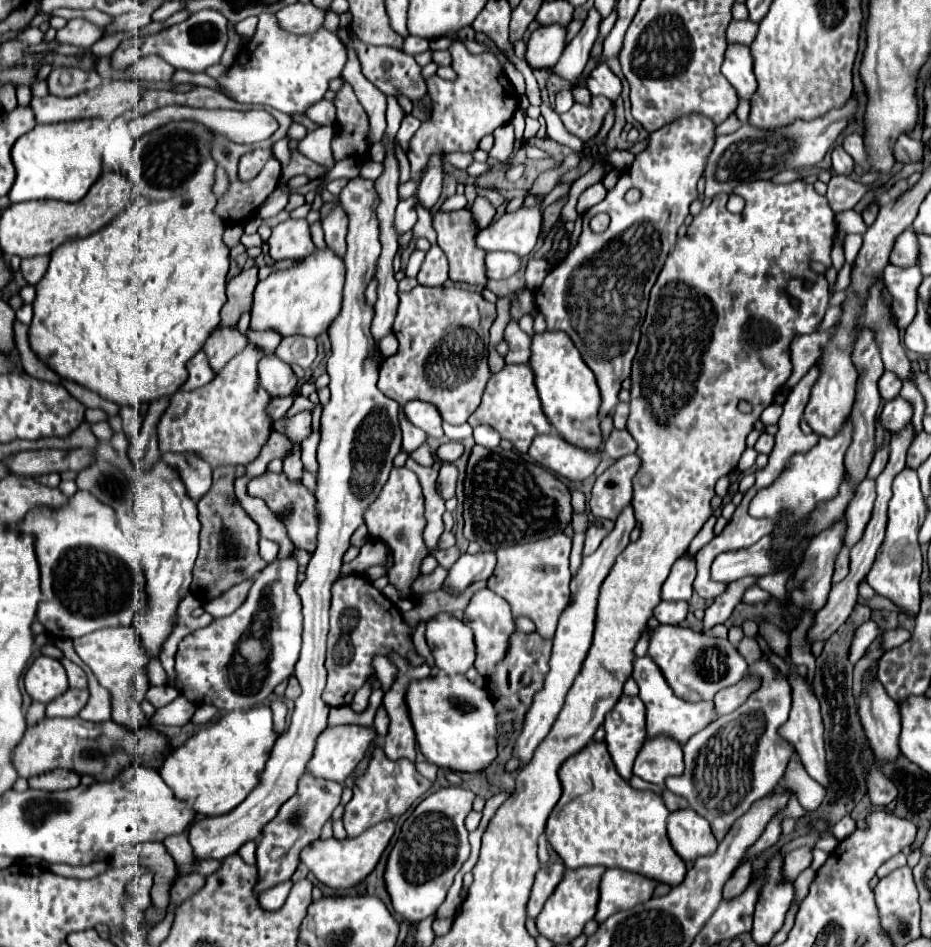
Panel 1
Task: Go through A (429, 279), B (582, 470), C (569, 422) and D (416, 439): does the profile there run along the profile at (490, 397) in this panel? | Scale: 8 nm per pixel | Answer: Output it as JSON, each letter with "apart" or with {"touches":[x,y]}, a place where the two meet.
{"A":"apart","B":{"touches":[534,438]},"C":{"touches":[539,397]},"D":"apart"}

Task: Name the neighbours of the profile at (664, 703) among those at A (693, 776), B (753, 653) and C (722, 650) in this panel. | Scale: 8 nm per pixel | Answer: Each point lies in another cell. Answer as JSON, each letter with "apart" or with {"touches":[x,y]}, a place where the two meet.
{"A":{"touches":[700,730]},"B":"apart","C":{"touches":[670,686]}}

